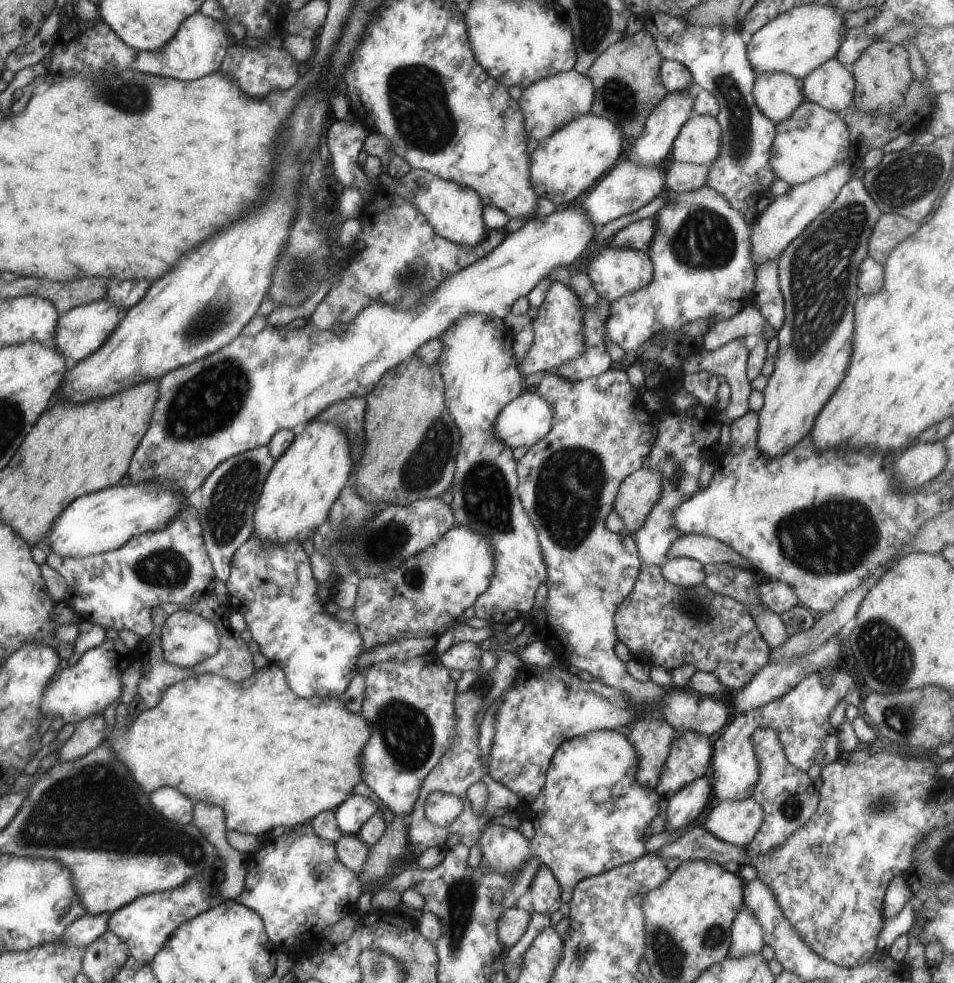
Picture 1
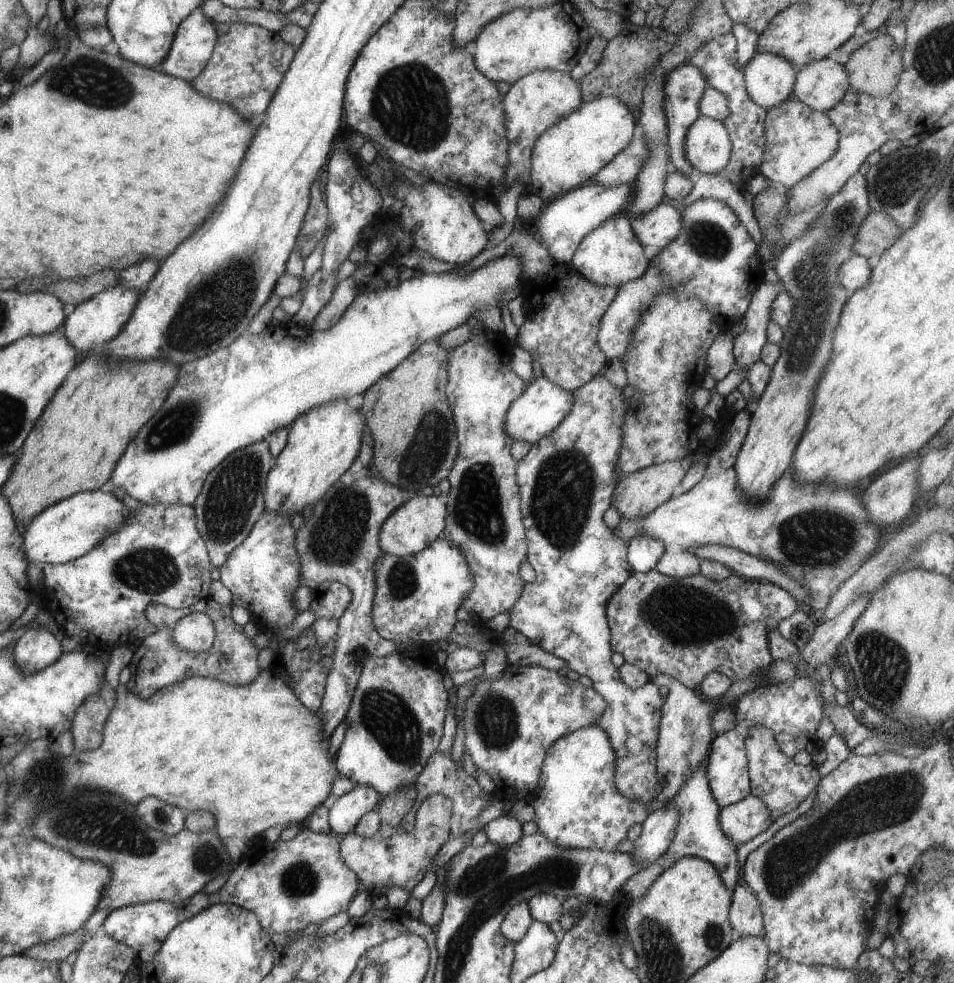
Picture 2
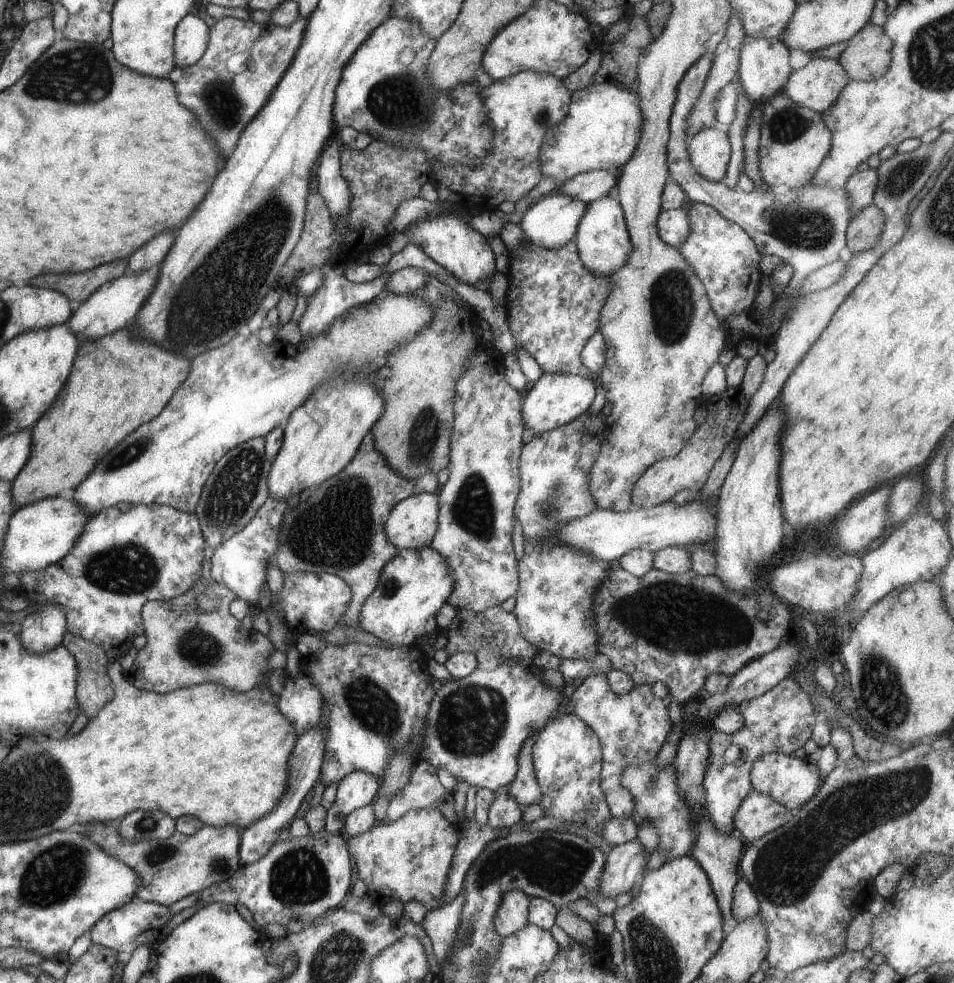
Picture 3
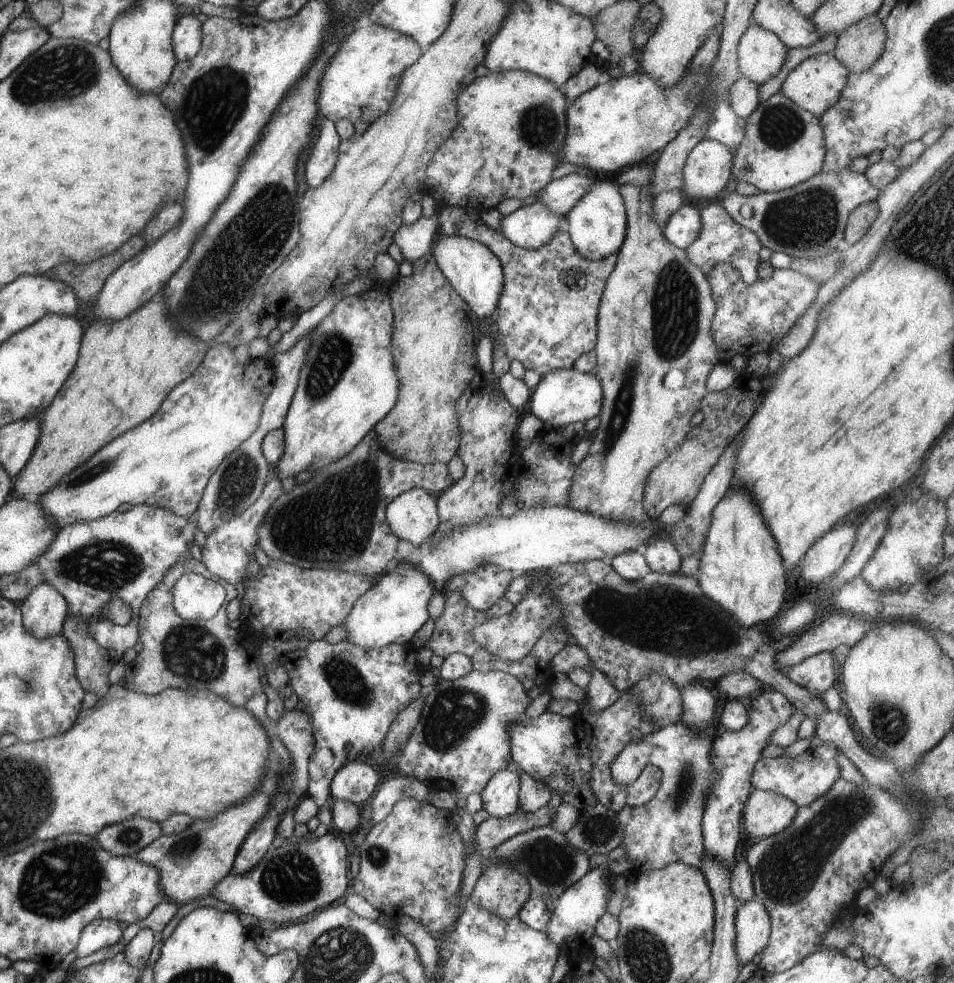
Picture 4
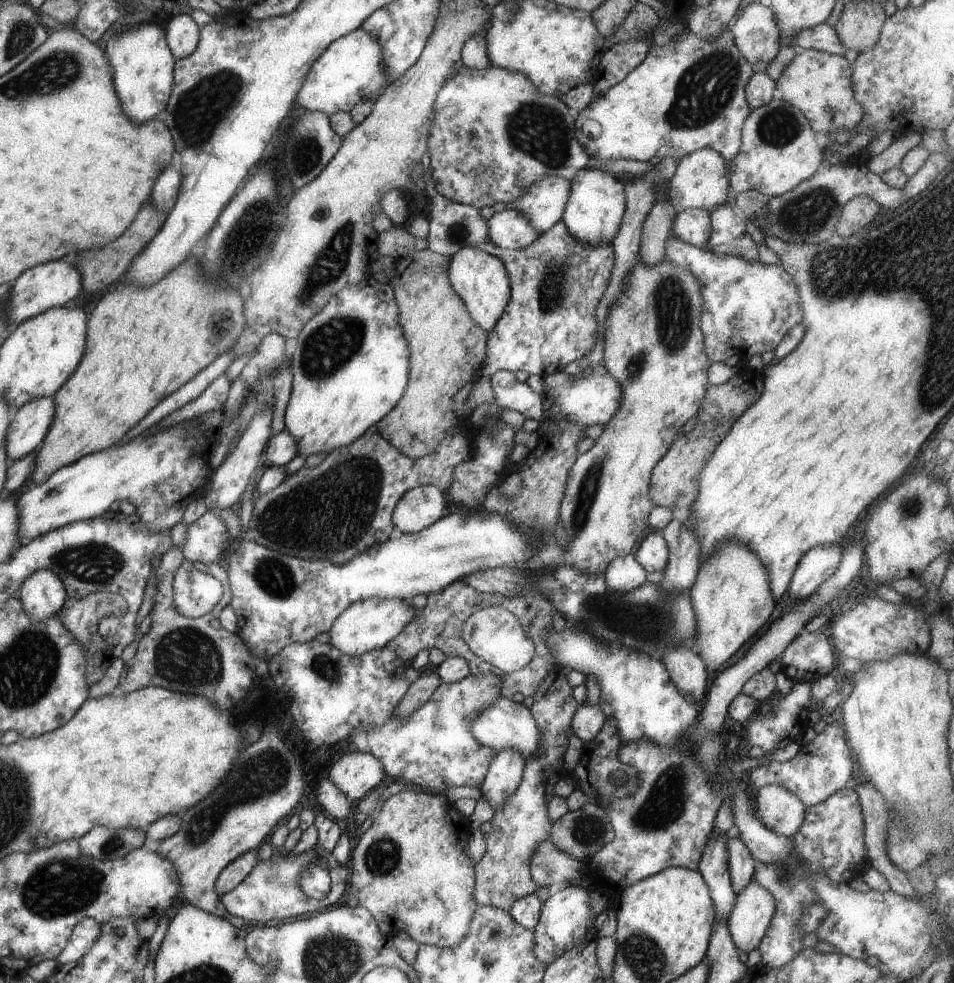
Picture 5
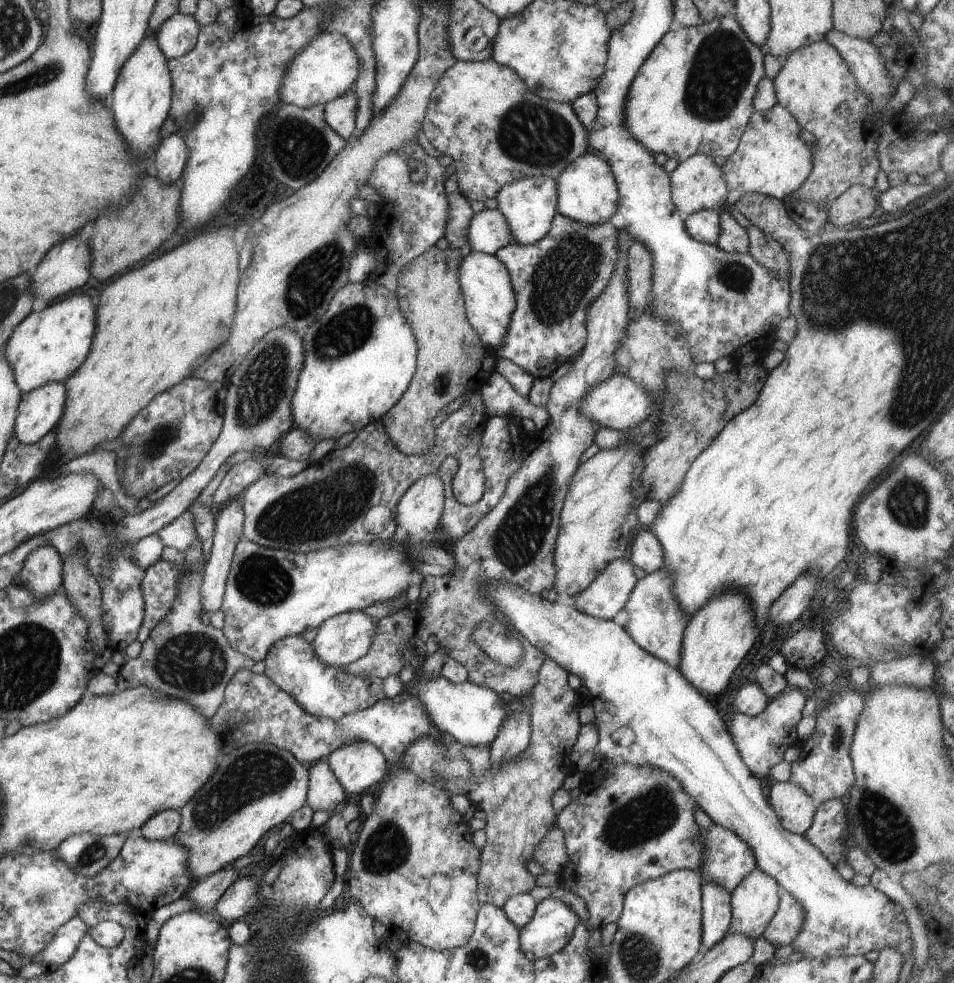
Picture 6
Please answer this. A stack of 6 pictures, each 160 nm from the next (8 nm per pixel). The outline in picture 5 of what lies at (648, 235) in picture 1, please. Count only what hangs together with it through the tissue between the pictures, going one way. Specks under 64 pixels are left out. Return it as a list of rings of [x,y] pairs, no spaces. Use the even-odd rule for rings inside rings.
[[[702,209],[680,211],[674,217],[671,232],[682,242],[702,247],[712,232],[709,212]]]

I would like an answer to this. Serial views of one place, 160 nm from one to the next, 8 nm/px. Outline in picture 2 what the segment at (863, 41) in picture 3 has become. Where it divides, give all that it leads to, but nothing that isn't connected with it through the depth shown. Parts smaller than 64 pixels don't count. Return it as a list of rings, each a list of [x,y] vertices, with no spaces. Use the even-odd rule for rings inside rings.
[[[884,33],[866,43],[855,51],[848,63],[845,64],[849,76],[849,83],[855,91],[860,94],[867,94],[871,97],[887,97],[897,85],[899,76],[903,70],[903,58],[899,47],[895,45],[894,39]]]

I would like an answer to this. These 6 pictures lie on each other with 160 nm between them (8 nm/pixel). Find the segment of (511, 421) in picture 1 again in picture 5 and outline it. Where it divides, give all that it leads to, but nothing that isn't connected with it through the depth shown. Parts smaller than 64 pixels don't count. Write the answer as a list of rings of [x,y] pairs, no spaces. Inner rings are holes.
[[[603,370],[580,377],[569,375],[566,371],[556,371],[543,377],[543,386],[545,391],[543,397],[547,403],[554,402],[564,418],[583,427],[604,426],[614,416],[621,403],[622,391],[618,381]]]

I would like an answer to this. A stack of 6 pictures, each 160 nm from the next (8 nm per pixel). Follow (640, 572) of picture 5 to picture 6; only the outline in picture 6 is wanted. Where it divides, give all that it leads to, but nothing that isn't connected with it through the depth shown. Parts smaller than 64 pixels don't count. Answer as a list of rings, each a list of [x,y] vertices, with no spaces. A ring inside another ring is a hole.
[[[613,560],[586,590],[574,596],[574,606],[584,614],[612,619],[625,607],[637,582],[630,560]]]

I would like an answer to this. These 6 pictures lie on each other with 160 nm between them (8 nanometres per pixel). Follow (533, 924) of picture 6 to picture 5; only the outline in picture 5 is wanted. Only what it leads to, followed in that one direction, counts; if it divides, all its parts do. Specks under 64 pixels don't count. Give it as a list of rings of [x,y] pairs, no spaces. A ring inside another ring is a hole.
[[[584,881],[579,886],[569,885],[554,896],[550,895],[542,905],[539,923],[533,930],[535,936],[533,949],[536,956],[548,964],[555,958],[560,958],[567,950],[572,950],[584,942],[588,930],[594,928],[592,916],[590,893],[586,890]]]

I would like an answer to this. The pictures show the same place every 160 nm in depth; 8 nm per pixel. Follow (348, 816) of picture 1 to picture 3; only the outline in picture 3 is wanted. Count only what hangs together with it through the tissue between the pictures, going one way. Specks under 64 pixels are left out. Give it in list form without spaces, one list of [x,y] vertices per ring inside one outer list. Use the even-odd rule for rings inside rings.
[[[354,771],[340,782],[335,801],[326,813],[324,829],[329,833],[341,835],[345,818],[353,811],[370,805],[375,801],[379,780],[364,771]]]

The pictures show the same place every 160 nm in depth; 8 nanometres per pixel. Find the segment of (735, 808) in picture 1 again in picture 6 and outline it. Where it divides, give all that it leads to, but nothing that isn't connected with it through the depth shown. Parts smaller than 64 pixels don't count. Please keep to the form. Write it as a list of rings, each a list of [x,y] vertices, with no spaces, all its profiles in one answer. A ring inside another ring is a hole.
[[[790,781],[771,783],[768,802],[781,825],[797,835],[804,835],[810,828],[818,805],[804,790]]]

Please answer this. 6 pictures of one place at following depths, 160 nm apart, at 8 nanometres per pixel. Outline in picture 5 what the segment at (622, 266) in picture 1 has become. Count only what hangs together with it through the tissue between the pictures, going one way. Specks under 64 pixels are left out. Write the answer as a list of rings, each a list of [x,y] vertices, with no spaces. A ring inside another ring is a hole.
[[[588,168],[580,169],[570,182],[571,193],[562,222],[582,244],[594,247],[610,245],[626,212],[625,184],[614,179],[610,173]]]

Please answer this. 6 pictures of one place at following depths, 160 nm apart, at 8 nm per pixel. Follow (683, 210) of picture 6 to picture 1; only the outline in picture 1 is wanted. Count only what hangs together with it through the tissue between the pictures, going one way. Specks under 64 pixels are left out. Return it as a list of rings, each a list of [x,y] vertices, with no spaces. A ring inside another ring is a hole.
[[[696,115],[682,125],[673,142],[670,159],[709,166],[719,155],[721,134],[716,117]]]

